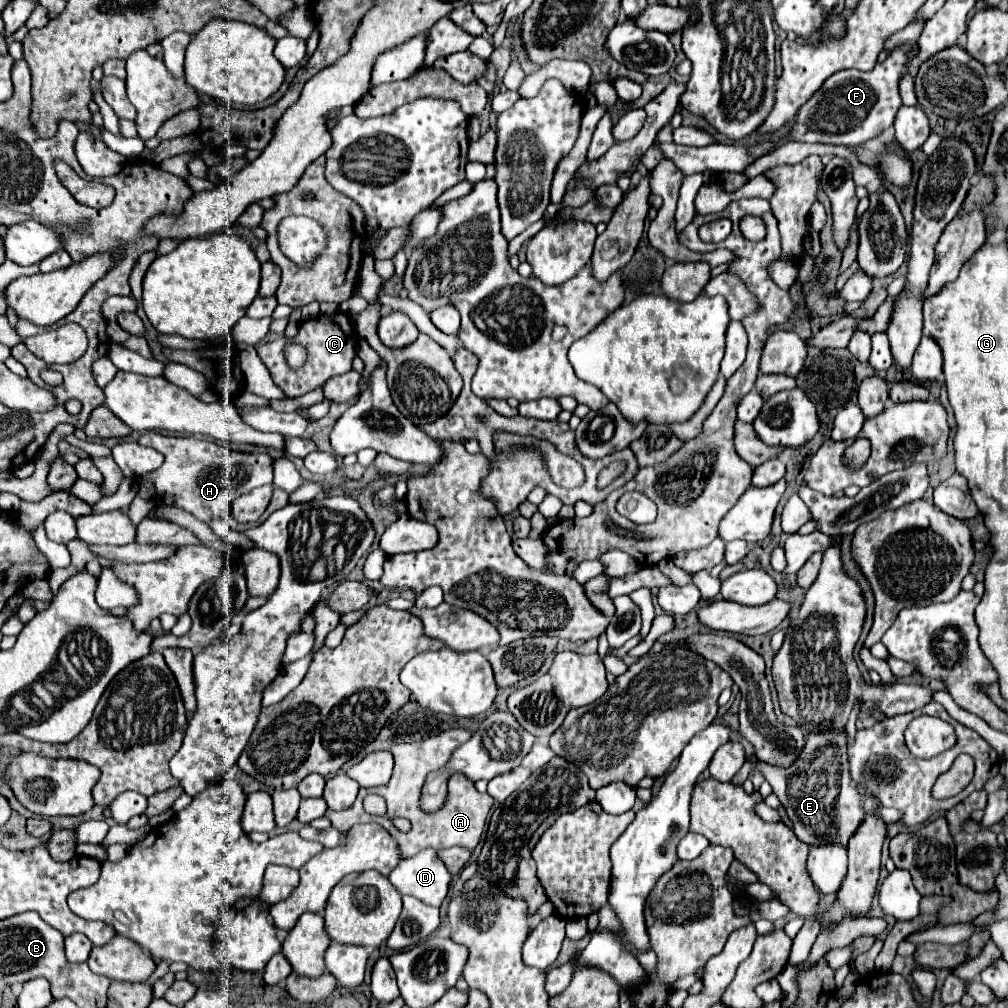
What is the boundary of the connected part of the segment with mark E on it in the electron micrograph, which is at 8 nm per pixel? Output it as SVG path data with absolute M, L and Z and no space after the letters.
M824 728L824 732L810 732L806 736L806 744L792 768L776 768L764 762L754 764L754 768L766 776L774 794L782 802L788 818L792 820L794 834L806 844L848 844L864 818L860 804L862 794L852 784L846 748L846 730L832 732L832 728Z

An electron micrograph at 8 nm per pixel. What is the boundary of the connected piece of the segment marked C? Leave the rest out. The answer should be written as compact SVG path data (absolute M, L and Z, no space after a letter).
M336 312L332 316L318 316L318 318L310 318L310 320L302 322L300 330L292 338L292 342L304 344L308 348L308 360L306 360L306 364L300 370L288 368L288 364L284 360L284 354L282 354L282 348L286 344L284 336L276 338L274 342L268 342L268 344L262 344L262 346L256 348L260 360L268 366L274 384L280 386L286 392L288 398L302 396L302 394L322 386L330 376L346 374L346 372L352 370L352 358L356 356L356 334L354 334L352 320L346 314L342 314L342 312Z

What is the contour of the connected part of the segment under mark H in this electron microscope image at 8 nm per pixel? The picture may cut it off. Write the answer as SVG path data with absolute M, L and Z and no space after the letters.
M146 432L140 436L138 444L150 446L164 454L164 464L148 476L142 476L142 480L152 480L158 496L174 496L178 508L194 514L202 522L226 518L234 498L254 490L256 486L272 484L272 458L264 452L236 452L224 444L192 436L174 438L158 432Z

